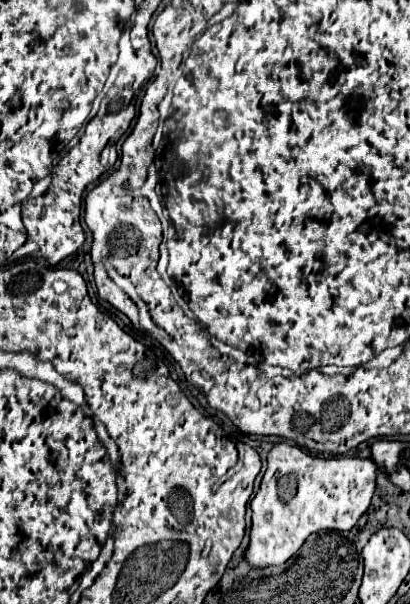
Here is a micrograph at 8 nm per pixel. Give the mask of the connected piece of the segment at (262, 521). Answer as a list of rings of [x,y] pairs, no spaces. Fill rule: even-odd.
[[[283,442],[273,445],[273,449],[267,455],[265,477],[261,481],[257,495],[251,501],[253,517],[249,531],[249,547],[243,553],[247,565],[259,569],[283,565],[297,553],[297,549],[311,533],[325,529],[345,531],[353,527],[371,503],[375,491],[375,471],[377,467],[369,459],[324,459],[310,455],[294,443]],[[289,473],[297,477],[297,493],[289,503],[283,503],[277,497],[277,481]]]

